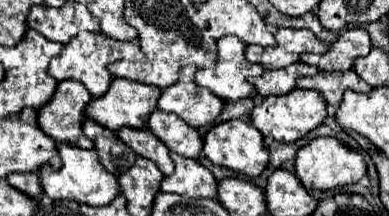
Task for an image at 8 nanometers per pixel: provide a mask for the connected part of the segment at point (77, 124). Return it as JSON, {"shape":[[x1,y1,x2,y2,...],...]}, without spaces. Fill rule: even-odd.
{"shape":[[58,83,54,99,46,107,38,109,38,125,46,135,56,141,64,141,82,149,92,149,94,143,82,133,84,107,90,101,90,93,80,83]]}

